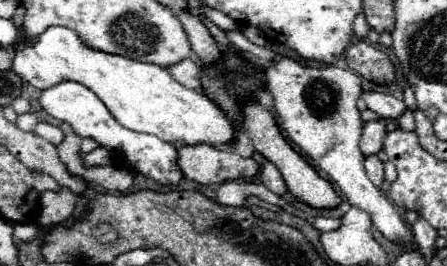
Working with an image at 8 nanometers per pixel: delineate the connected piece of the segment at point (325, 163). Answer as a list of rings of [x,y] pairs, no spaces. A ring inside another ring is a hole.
[[[280,56],[268,68],[264,68],[264,76],[266,88],[274,96],[280,126],[288,138],[300,146],[300,150],[312,160],[314,166],[328,174],[328,178],[338,186],[340,194],[352,206],[358,206],[372,216],[372,224],[388,240],[398,244],[412,240],[412,232],[406,226],[404,216],[400,216],[384,192],[376,188],[364,172],[364,158],[358,148],[362,136],[362,120],[356,108],[356,102],[362,94],[360,76],[338,66],[324,66],[320,70],[302,66],[288,56]]]

